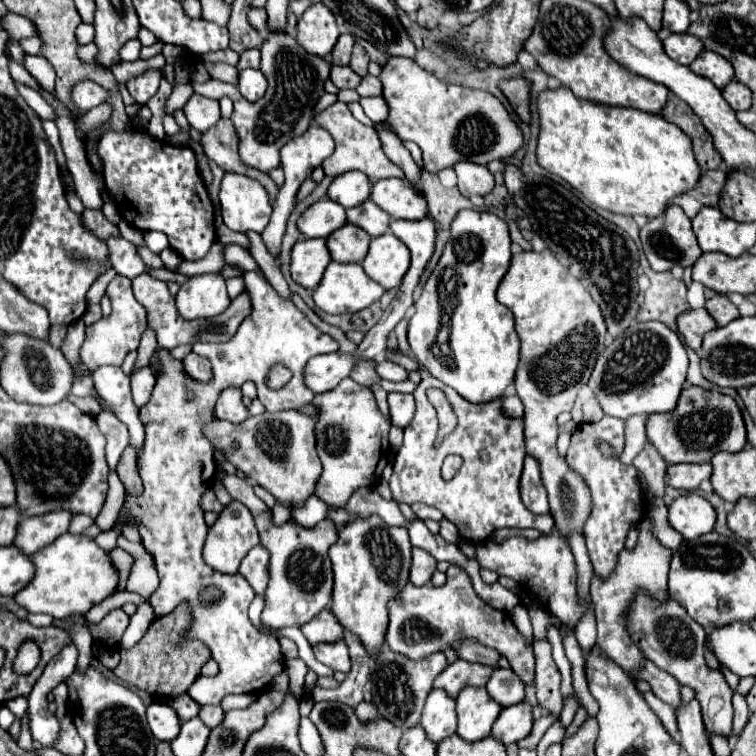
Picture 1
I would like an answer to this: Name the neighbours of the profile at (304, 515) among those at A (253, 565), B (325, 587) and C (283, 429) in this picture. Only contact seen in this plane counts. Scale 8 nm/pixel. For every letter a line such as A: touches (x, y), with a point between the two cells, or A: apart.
A: apart
B: touches (312, 526)
C: touches (304, 502)

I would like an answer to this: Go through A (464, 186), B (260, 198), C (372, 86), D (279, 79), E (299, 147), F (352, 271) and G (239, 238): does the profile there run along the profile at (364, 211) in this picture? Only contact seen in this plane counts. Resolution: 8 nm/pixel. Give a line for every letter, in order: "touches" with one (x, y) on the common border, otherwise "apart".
A: apart
B: apart
C: apart
D: apart
E: apart
F: apart
G: apart

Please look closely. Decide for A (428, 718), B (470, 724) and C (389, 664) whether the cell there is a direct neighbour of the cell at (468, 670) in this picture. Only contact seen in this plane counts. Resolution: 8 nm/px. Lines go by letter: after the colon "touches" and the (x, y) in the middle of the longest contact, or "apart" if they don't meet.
A: touches (445, 691)
B: touches (469, 685)
C: touches (438, 675)

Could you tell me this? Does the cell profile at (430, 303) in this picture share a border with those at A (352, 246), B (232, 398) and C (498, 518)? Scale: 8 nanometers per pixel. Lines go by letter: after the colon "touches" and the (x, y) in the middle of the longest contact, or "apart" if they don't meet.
A: apart
B: apart
C: touches (457, 391)

